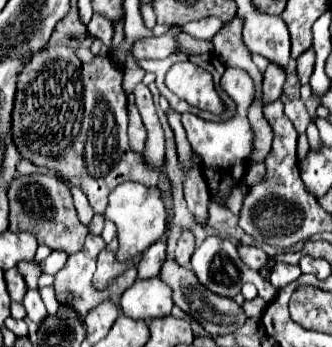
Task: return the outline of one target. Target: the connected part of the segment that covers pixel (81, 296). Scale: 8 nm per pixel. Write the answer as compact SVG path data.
M89 233L87 239L85 239L83 249L81 249L79 253L75 253L75 255L69 255L69 257L67 257L67 263L63 265L63 269L59 269L59 271L55 273L55 283L53 283L53 287L55 287L57 303L59 303L59 305L71 305L71 307L77 311L77 315L79 315L81 321L85 319L85 315L87 315L93 307L97 307L97 303L103 303L103 301L109 301L109 299L111 299L111 301L119 301L119 297L123 295L123 291L125 291L133 281L137 281L137 269L131 267L131 269L125 271L121 277L117 277L105 291L97 291L97 289L93 287L93 273L95 273L97 255L99 255L103 249L105 249L103 237Z

